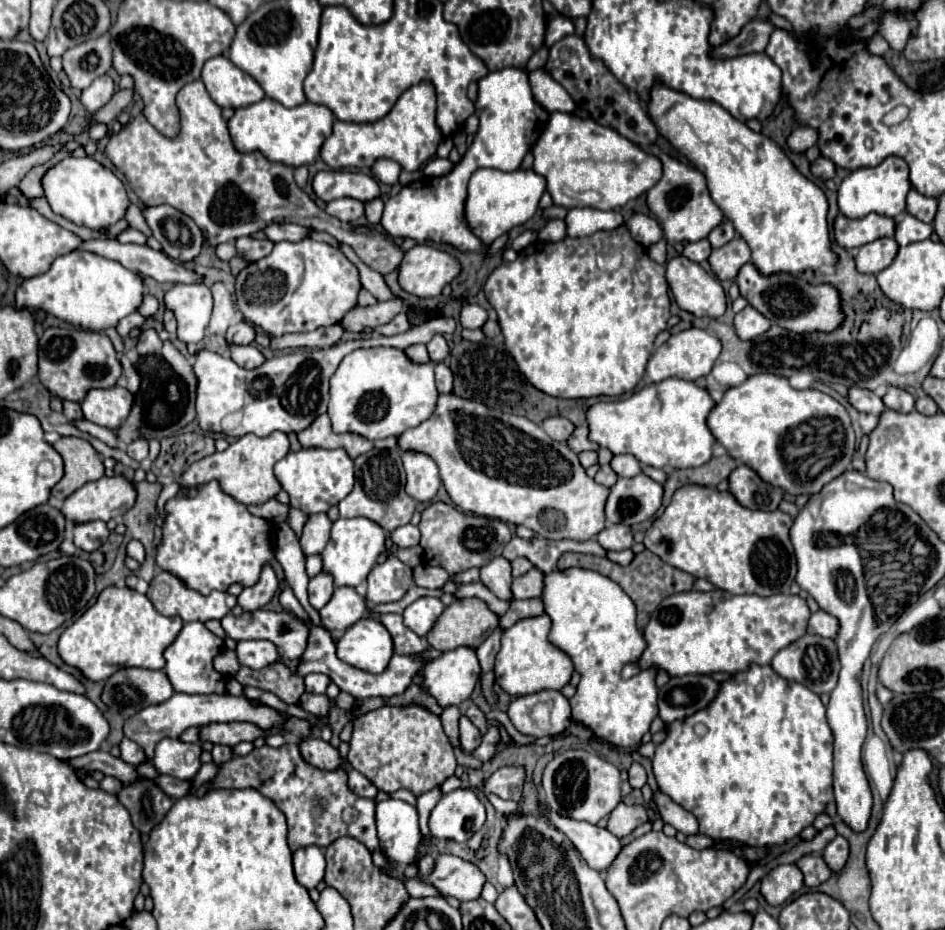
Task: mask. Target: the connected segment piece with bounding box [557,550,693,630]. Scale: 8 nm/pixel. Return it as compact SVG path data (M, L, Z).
M645 550L641 554L637 554L633 558L633 562L629 566L619 566L607 558L599 558L599 556L593 556L593 554L575 554L575 552L565 552L559 562L557 562L557 568L563 570L563 568L569 568L569 566L579 566L579 568L593 568L597 570L599 574L615 580L625 592L627 596L635 602L637 606L637 628L643 630L647 626L647 620L651 616L651 612L657 608L657 604L675 594L675 592L683 592L683 590L691 590L691 584L693 584L693 576L679 570L679 568L673 568L669 564L665 564L663 560L659 560L659 556L655 556L653 552Z

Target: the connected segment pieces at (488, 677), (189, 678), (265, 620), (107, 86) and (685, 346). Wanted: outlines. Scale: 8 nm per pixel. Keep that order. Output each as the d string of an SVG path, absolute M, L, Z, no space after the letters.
M497 626L491 636L477 648L477 656L479 656L479 662L481 662L481 684L483 684L483 694L485 698L489 700L489 704L495 702L495 696L493 696L493 688L491 688L491 682L493 682L493 660L495 660L495 654L499 650L499 640L503 636L503 628Z
M185 622L179 636L163 652L167 666L163 668L173 690L185 694L229 694L225 688L225 676L213 668L213 658L223 648L223 638L209 632L203 622Z
M255 610L255 612L243 612L241 616L235 614L227 614L221 618L221 626L225 630L225 634L233 640L271 640L277 644L277 648L281 648L279 656L281 658L301 658L301 654L305 652L307 646L307 624L303 624L295 614L289 612L271 612L271 610Z
M107 74L99 76L99 78L93 80L93 84L89 88L85 88L81 92L81 104L87 108L89 114L93 114L93 112L103 108L111 100L113 92L115 92L113 80Z
M689 328L679 334L673 334L651 358L647 364L647 376L653 382L661 382L667 378L681 378L681 380L697 380L711 372L715 360L721 354L721 342L701 328Z

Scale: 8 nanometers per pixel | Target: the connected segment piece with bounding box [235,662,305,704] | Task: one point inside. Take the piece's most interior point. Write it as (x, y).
(277, 678)

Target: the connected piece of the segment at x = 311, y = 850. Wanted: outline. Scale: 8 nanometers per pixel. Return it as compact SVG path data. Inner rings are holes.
M319 846L299 848L293 854L293 868L295 868L295 878L299 884L303 884L307 890L315 888L325 876L323 850Z

